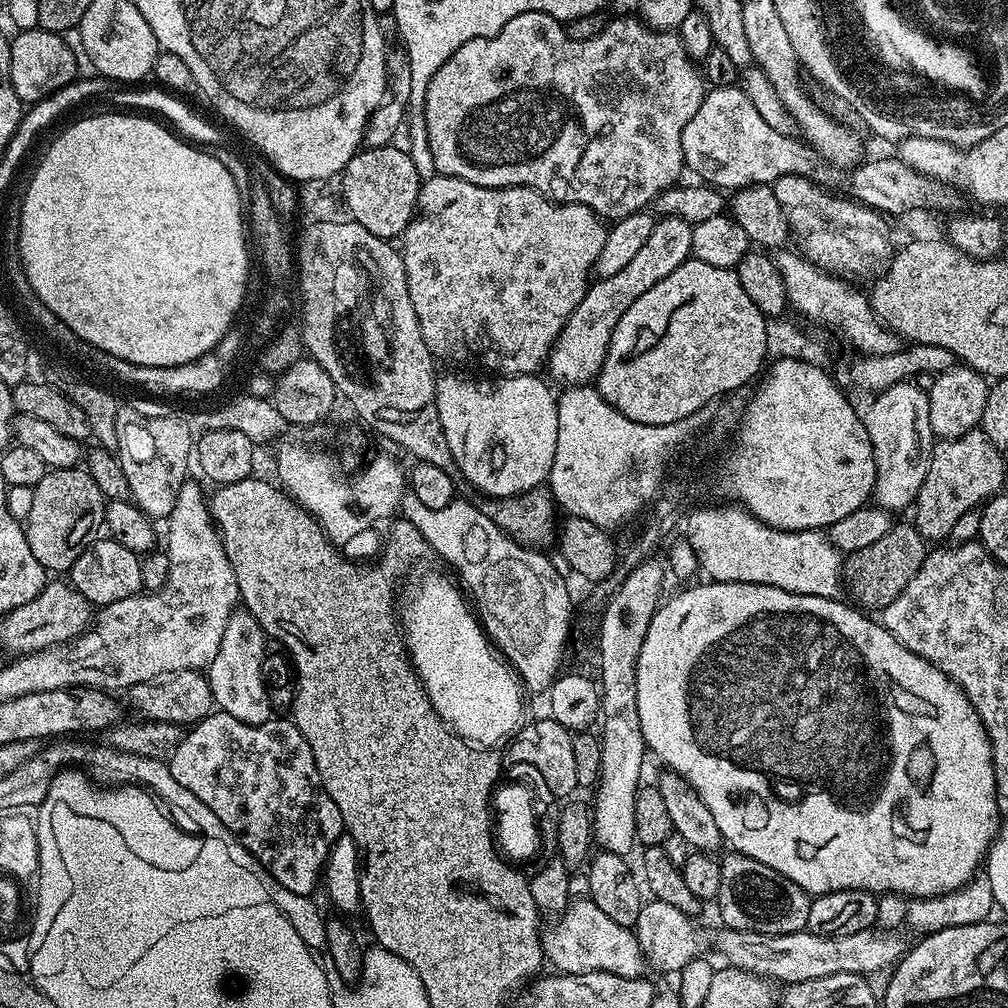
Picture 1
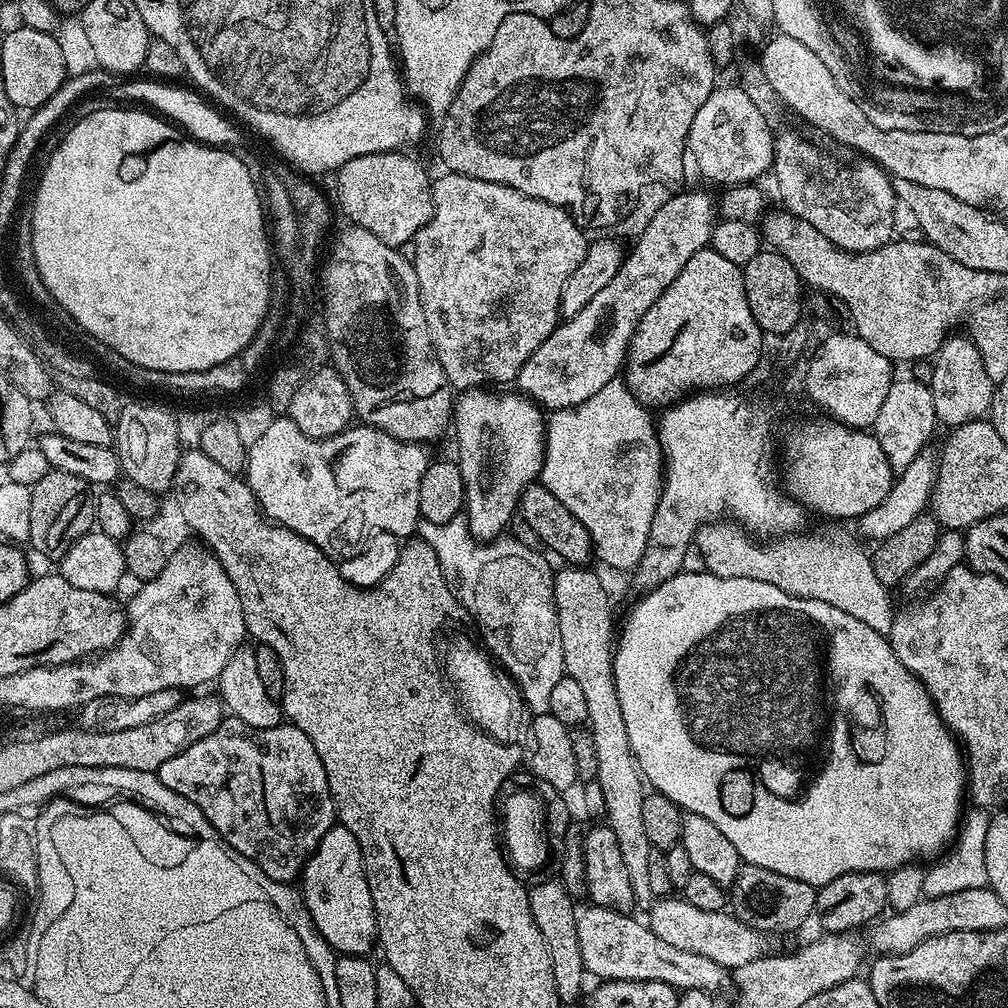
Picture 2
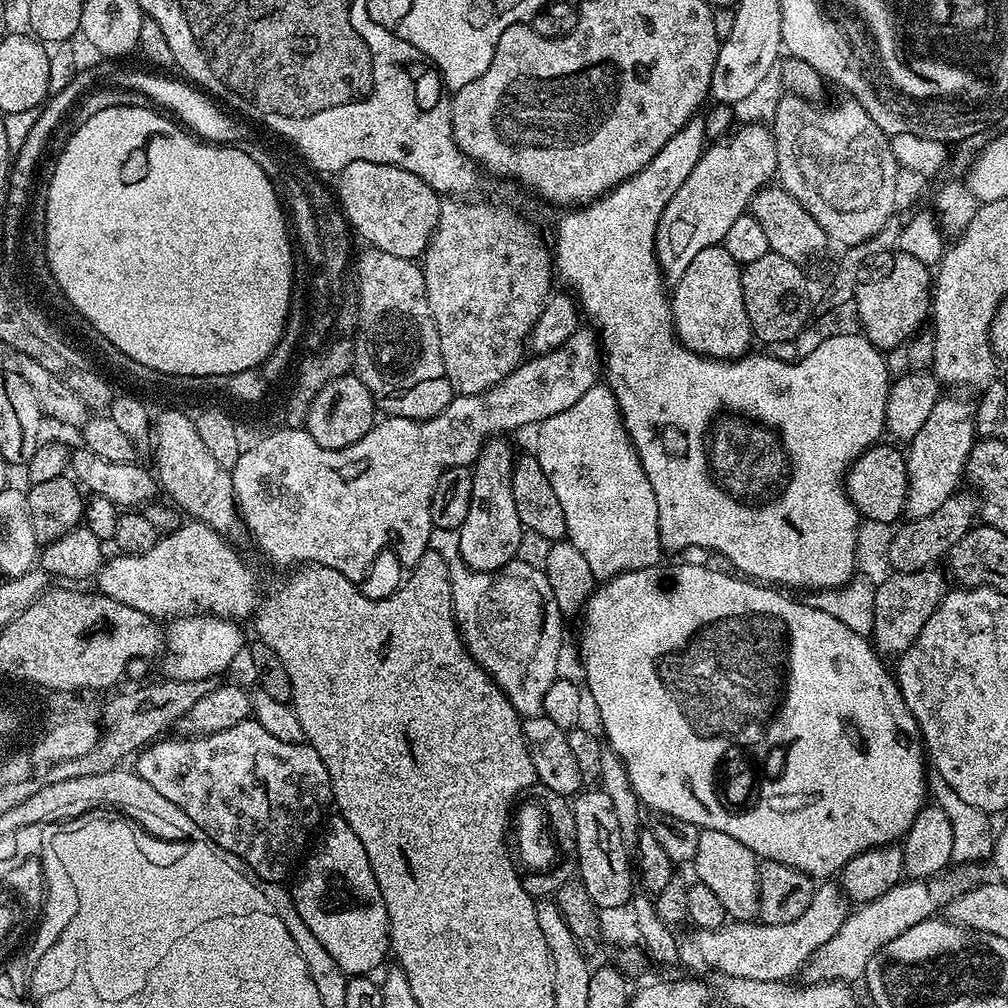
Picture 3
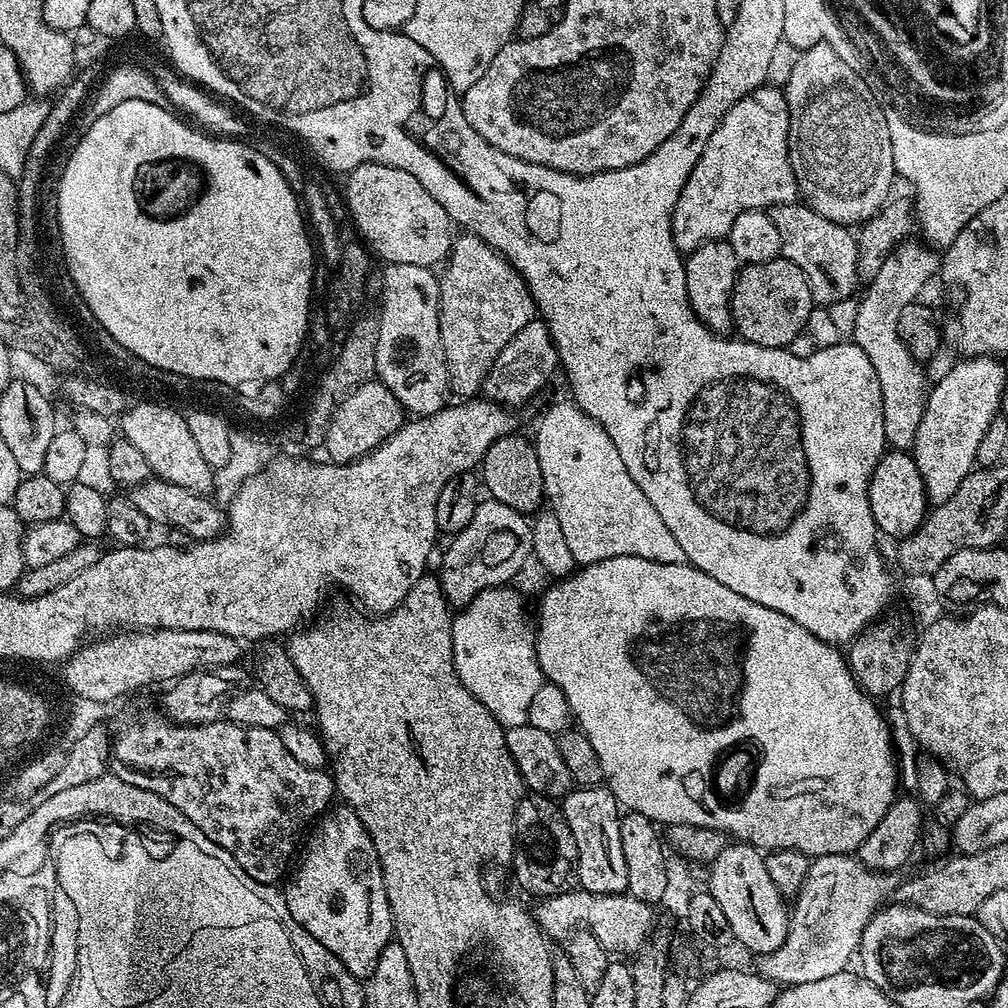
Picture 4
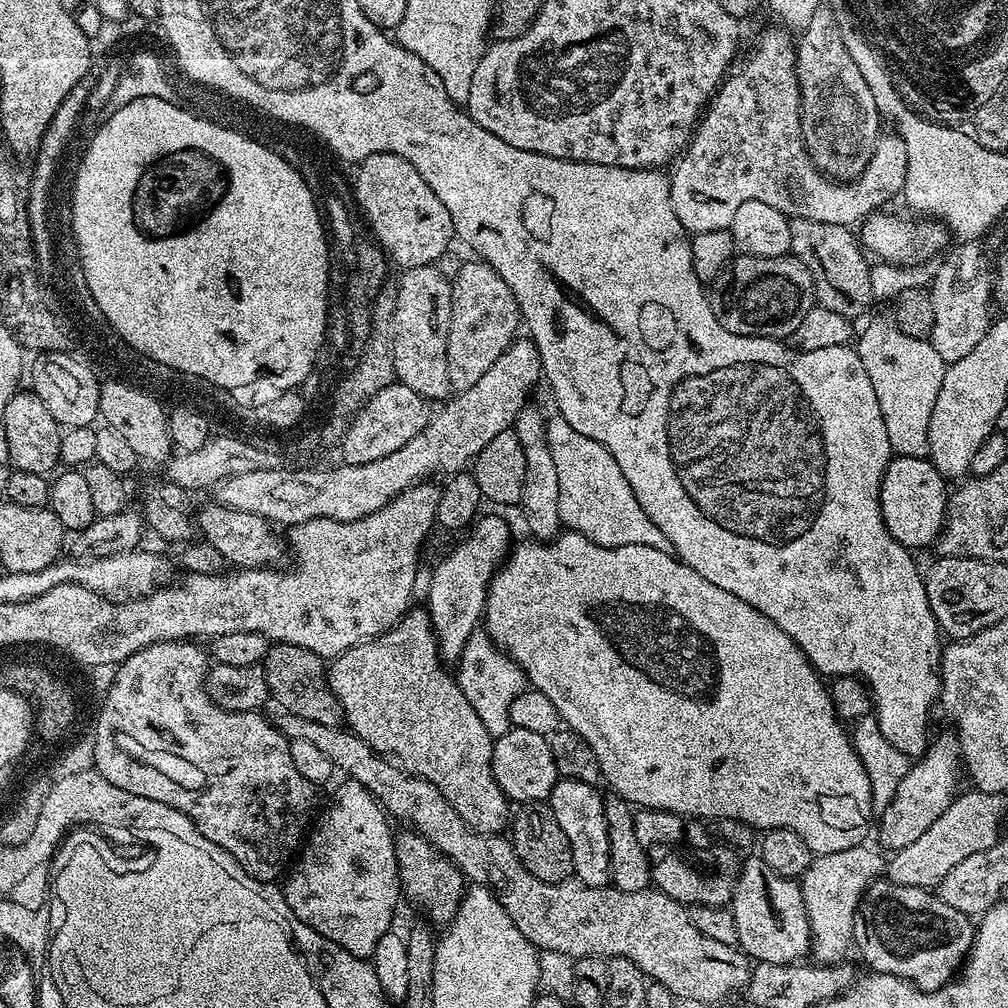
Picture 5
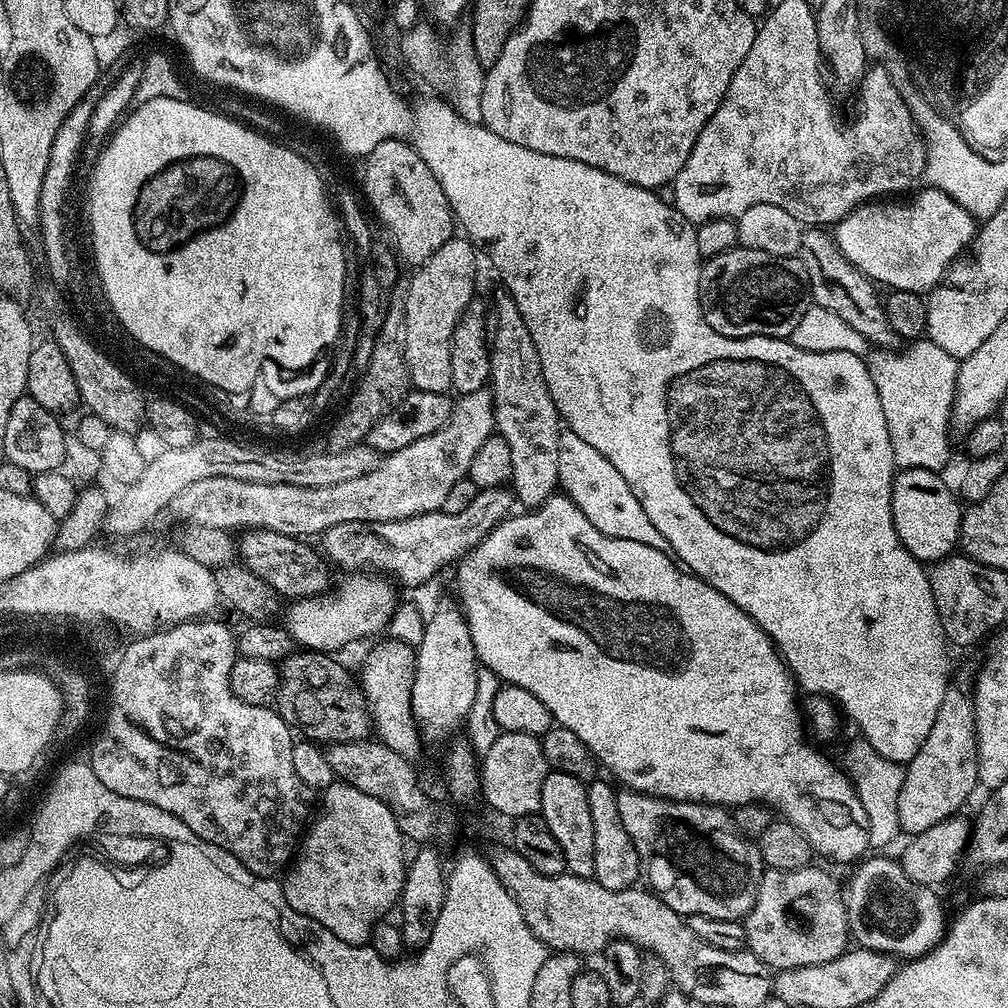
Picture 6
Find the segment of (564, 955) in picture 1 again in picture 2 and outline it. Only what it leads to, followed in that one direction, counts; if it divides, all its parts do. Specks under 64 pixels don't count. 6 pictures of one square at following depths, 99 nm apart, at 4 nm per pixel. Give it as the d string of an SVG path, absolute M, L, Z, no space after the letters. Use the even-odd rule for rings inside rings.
M588 906L576 917L578 926L578 946L582 946L582 962L585 973L592 972L601 981L605 980L653 980L666 982L672 988L683 990L693 988L719 994L734 984L734 976L713 959L705 955L692 954L670 946L652 933L643 919L635 920L635 915L615 912L609 908Z

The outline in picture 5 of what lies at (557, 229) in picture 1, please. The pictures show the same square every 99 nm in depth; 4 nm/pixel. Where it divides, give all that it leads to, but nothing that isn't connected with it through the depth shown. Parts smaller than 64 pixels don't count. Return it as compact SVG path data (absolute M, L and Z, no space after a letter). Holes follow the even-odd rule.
M471 258L456 272L456 280L451 281L452 286L452 309L450 310L450 330L446 342L446 370L450 374L450 386L453 393L470 390L498 362L498 358L517 339L519 330L522 328L520 307L506 282L488 264L479 258Z

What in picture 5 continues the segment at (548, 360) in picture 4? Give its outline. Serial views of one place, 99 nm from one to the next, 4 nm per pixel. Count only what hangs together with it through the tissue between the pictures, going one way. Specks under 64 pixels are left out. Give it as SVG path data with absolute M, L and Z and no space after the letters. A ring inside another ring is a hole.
M517 338L498 362L494 362L494 366L490 366L474 386L470 386L470 390L455 393L441 407L445 408L429 419L424 431L410 438L402 450L394 450L394 454L386 454L386 458L378 462L341 463L340 468L286 467L229 476L219 485L219 503L234 510L246 510L246 514L258 514L276 526L291 526L317 518L360 520L385 508L413 484L467 469L490 438L509 431L515 425L518 414L529 403L532 387L541 380L538 346L531 338Z

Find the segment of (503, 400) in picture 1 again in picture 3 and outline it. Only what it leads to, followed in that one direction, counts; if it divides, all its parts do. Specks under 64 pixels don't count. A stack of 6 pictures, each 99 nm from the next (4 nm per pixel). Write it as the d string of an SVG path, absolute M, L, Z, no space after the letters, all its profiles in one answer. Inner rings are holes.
M493 438L484 445L476 463L471 465L472 489L470 490L470 514L458 529L460 533L460 557L475 572L496 572L510 561L517 559L520 543L526 537L524 523L518 518L512 489L514 451L507 439Z

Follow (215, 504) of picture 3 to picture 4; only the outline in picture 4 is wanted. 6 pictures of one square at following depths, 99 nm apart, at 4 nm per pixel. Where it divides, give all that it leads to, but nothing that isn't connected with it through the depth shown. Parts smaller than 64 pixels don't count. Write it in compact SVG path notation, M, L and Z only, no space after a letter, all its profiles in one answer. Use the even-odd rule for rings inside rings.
M135 408L130 410L128 421L118 422L123 439L130 442L146 458L153 477L170 482L174 486L186 486L186 490L207 493L212 484L214 469L202 458L194 437L190 434L190 426L184 421L183 411L172 414L160 408Z

